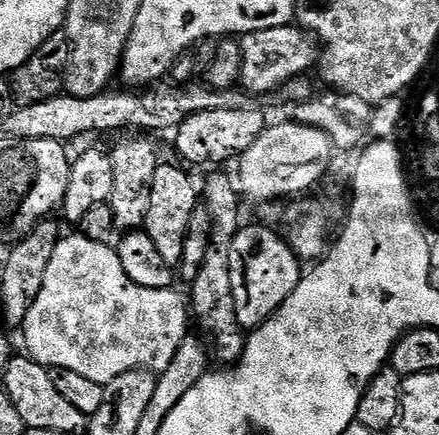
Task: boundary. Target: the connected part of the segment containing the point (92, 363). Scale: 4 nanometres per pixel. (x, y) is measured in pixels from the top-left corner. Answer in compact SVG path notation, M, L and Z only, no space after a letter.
M81 233L67 234L56 245L52 261L48 261L44 285L32 309L28 309L28 317L22 322L20 334L26 338L29 358L36 360L41 367L73 369L103 385L116 381L120 373L141 367L160 373L172 365L176 349L180 349L188 334L188 303L176 292L169 287L144 289L144 285L136 285L136 281L124 273L124 265L120 265L120 257L113 246L92 241Z

